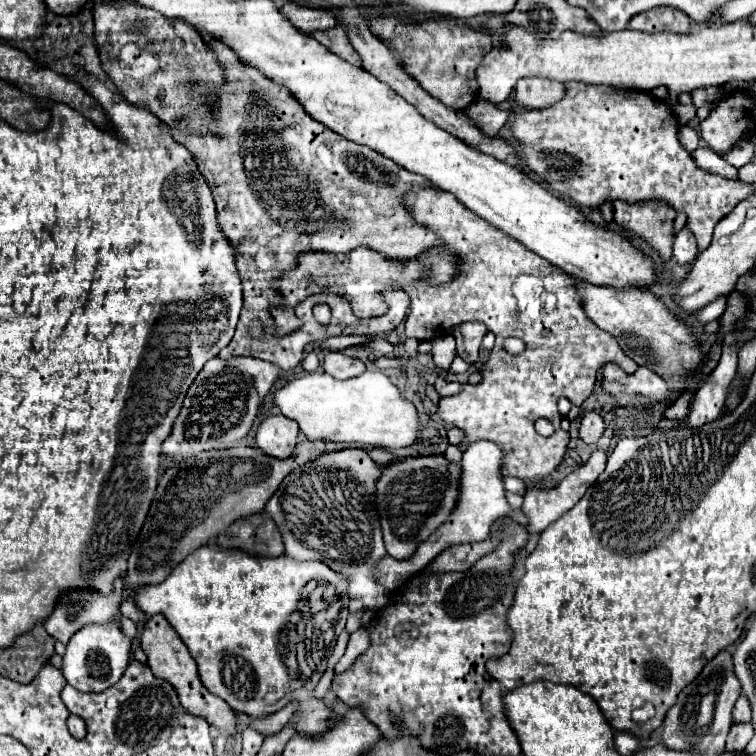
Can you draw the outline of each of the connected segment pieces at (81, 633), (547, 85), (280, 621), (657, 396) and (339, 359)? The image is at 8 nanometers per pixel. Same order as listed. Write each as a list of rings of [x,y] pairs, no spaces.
[[[92,624],[80,628],[70,638],[64,654],[62,676],[70,686],[74,686],[80,692],[102,692],[120,680],[128,662],[130,662],[130,638],[126,638],[116,624],[106,624],[106,626]]]
[[[520,80],[516,84],[516,104],[528,110],[540,110],[560,102],[564,92],[564,84],[554,80]]]
[[[208,544],[192,552],[192,556],[186,556],[162,584],[140,588],[136,602],[142,610],[150,610],[150,614],[162,612],[166,616],[196,660],[202,684],[212,694],[226,700],[232,710],[248,716],[264,716],[284,708],[292,698],[296,698],[296,720],[292,716],[290,721],[298,734],[324,732],[324,728],[332,724],[334,712],[324,706],[322,699],[313,695],[313,690],[326,670],[326,660],[334,650],[338,634],[344,630],[348,596],[346,580],[336,576],[336,572],[332,572],[326,564],[296,562],[286,556],[254,558],[244,552],[218,550],[214,544]]]
[[[606,364],[602,368],[602,374],[604,374],[602,384],[606,392],[616,396],[620,406],[632,406],[636,394],[648,396],[652,402],[670,400],[670,390],[664,384],[664,380],[648,368],[638,368],[634,374],[626,374],[620,366]]]
[[[330,352],[330,354],[326,354],[322,366],[334,378],[350,378],[350,376],[362,374],[366,370],[366,364],[360,358],[344,356],[342,352]]]

